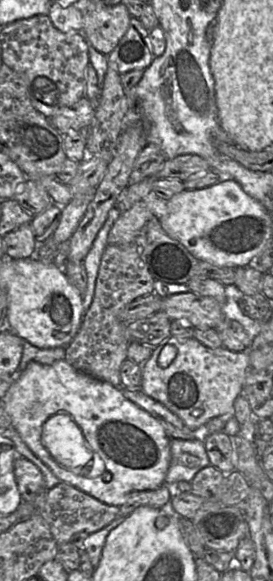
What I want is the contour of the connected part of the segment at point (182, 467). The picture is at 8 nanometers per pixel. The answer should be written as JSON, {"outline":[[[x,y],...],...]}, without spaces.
{"outline":[[[203,438],[171,439],[170,450],[171,462],[165,478],[166,484],[191,482],[201,469],[210,465]]]}

